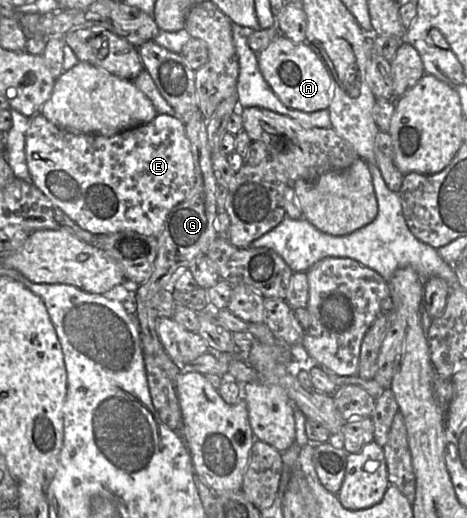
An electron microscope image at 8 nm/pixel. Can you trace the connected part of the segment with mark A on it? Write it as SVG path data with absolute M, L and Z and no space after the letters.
M279 35L275 40L273 40L270 45L263 50L262 52L258 53L258 64L259 69L266 80L266 82L269 84L273 92L277 95L277 97L280 99L280 101L288 108L295 109L303 112L315 112L319 110L328 109L331 98L332 98L332 77L330 75L329 70L327 69L325 63L323 62L322 58L319 56L319 54L307 43L293 43L291 40L289 40L284 35Z

